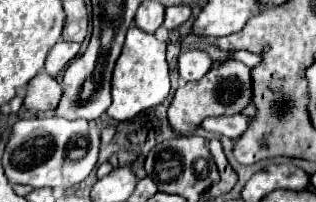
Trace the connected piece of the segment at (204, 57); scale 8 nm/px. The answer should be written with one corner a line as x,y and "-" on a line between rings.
185,51
179,55
179,75
183,81
199,81
209,69
213,61
205,51

